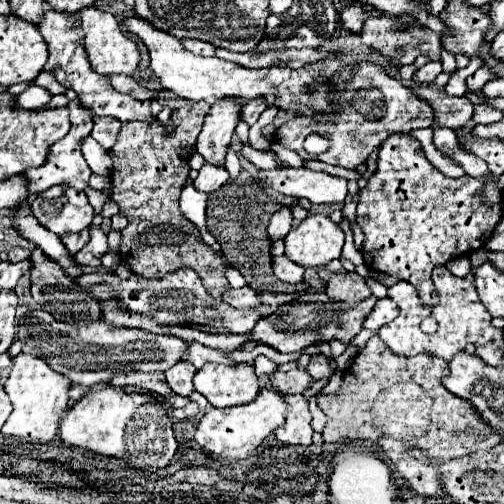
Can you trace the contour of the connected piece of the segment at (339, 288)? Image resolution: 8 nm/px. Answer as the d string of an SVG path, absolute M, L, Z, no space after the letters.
M334 273L326 283L326 295L334 301L356 303L370 297L370 287L358 273Z

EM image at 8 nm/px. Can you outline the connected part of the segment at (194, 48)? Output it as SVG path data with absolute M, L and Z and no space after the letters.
M182 39L182 45L184 45L190 53L194 53L194 55L204 55L204 57L212 57L214 51L216 51L214 45L206 43L206 41L198 41L198 39Z

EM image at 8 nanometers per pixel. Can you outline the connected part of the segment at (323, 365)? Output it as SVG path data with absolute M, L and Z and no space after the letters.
M318 353L318 355L312 355L310 357L310 363L308 363L308 369L306 369L314 379L328 379L332 375L332 365L328 361L326 355Z

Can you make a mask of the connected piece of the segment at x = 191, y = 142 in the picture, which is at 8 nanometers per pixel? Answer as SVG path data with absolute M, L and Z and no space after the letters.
M188 103L182 109L174 109L172 111L172 123L174 129L168 135L164 125L160 121L152 121L152 123L144 123L144 121L132 121L132 123L124 123L122 131L118 133L118 141L114 143L114 147L110 149L112 161L114 161L114 169L112 169L112 195L110 199L118 203L120 213L128 217L128 225L122 229L122 241L120 241L120 255L122 261L136 273L142 277L164 277L166 273L172 273L180 267L192 267L198 277L202 279L204 289L212 295L212 297L222 297L224 291L228 289L228 279L226 279L226 257L218 251L214 251L210 245L206 245L202 241L200 229L186 221L180 215L178 209L178 197L180 191L188 179L190 173L190 165L188 165L188 157L196 147L196 135L202 129L204 117L208 113L210 105L208 103Z

